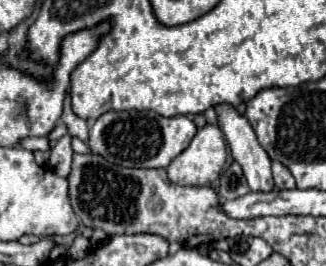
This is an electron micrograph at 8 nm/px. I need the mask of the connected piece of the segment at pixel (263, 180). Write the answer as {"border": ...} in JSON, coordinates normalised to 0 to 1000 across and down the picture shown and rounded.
{"border":[[[672,387],[660,417],[672,447],[672,485],[690,508],[715,598],[739,620],[770,718],[831,718],[831,598],[794,545],[758,440],[739,432],[727,402],[709,402],[702,387]]]}

